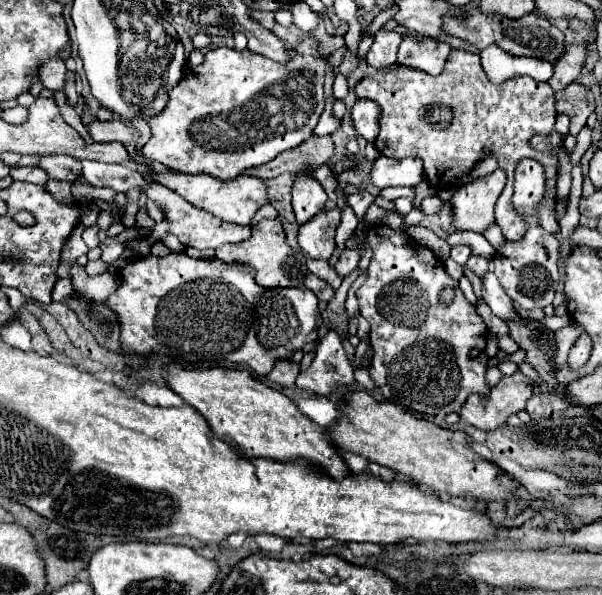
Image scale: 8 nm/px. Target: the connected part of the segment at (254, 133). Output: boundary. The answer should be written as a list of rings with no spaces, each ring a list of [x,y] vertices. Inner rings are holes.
[[[304,38],[304,42],[294,50],[288,50],[288,54],[292,54],[292,62],[284,66],[250,50],[238,52],[232,48],[216,48],[206,52],[204,62],[196,68],[188,68],[188,74],[184,74],[178,86],[170,90],[166,108],[156,118],[148,118],[152,136],[140,148],[142,156],[184,174],[206,172],[220,180],[230,180],[248,168],[266,164],[280,152],[292,150],[306,142],[324,110],[328,56],[318,50],[318,40],[314,38]]]

